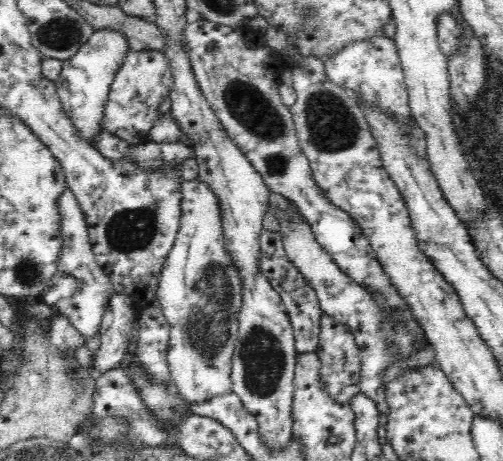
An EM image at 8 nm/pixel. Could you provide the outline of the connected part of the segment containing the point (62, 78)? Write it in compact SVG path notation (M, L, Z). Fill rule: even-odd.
M103 28L94 31L89 40L84 42L74 55L67 60L62 60L59 78L54 81L57 94L64 112L73 121L77 133L91 145L94 136L104 131L102 120L105 103L115 75L128 56L130 56L130 52L125 35L110 28Z

